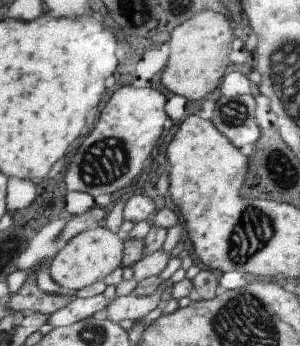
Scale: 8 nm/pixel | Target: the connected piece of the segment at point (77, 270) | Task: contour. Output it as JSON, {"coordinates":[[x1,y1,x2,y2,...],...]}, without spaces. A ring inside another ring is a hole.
{"coordinates":[[94,227,83,231,68,243,62,245,50,261,50,271,57,284,64,289,87,288,89,284,105,280,111,272,122,267,124,259,124,237,121,233,113,233,106,227]]}

